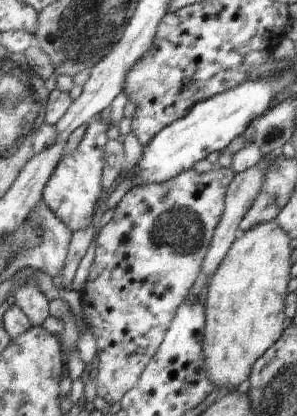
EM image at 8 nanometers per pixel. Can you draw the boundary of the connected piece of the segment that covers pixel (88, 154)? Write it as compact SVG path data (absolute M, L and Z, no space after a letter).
M95 119L89 127L87 127L87 135L81 143L81 147L77 147L77 151L73 151L71 155L63 157L63 161L59 163L59 167L55 169L51 181L47 183L45 191L43 191L43 199L47 201L49 209L73 231L81 231L93 223L97 223L97 215L103 209L103 201L105 195L109 193L107 189L103 189L103 167L107 171L107 157L105 157L105 145L109 141L107 137L107 129L111 125L103 123L103 119Z

